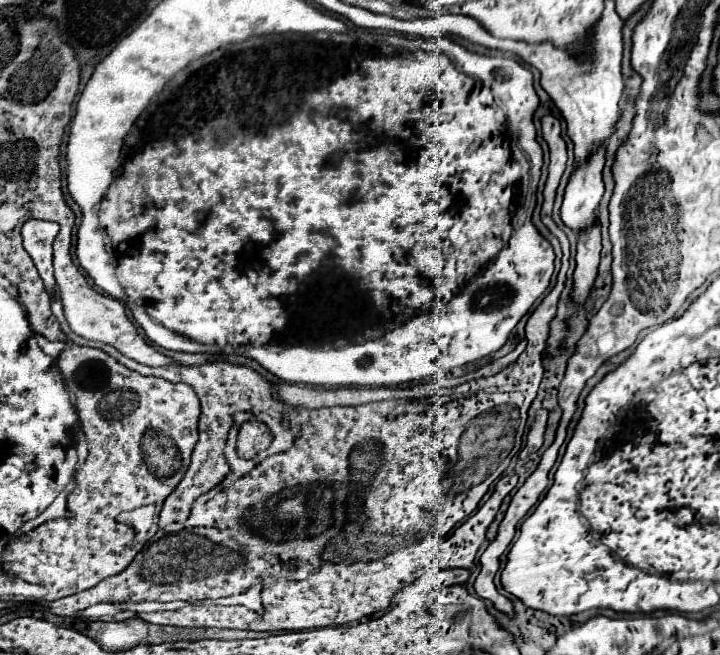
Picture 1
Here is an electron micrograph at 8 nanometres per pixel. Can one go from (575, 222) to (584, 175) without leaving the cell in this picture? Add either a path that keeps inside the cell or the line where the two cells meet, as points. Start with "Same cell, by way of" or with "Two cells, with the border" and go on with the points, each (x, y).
Same cell, by way of (572, 217), (578, 180)

